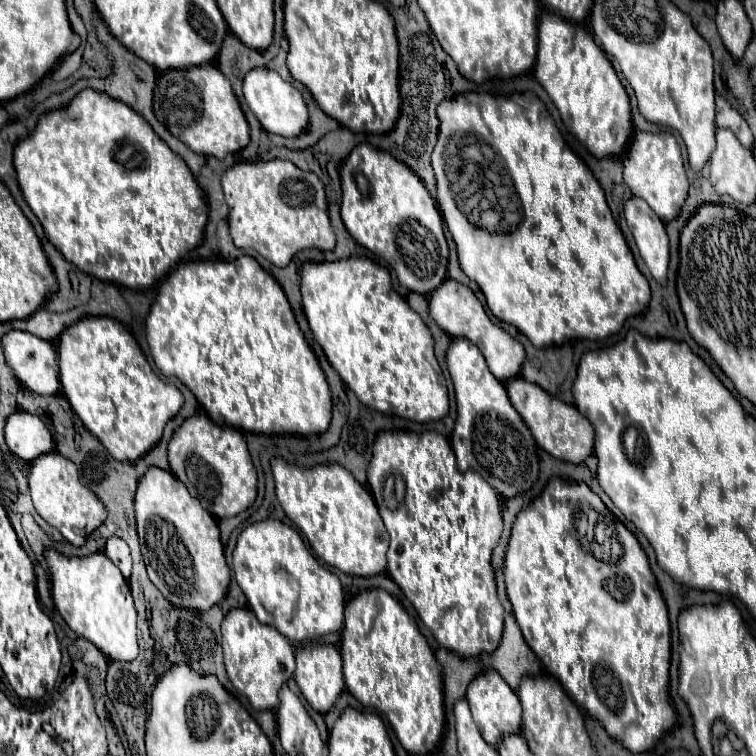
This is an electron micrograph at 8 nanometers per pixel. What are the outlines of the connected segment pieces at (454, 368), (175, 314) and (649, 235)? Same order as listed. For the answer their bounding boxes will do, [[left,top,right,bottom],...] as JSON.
[[446,338,538,498],[146,256,332,434],[624,196,670,284]]

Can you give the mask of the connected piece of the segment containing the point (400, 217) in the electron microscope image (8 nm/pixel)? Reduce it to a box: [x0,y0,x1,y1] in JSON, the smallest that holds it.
[340,144,448,294]

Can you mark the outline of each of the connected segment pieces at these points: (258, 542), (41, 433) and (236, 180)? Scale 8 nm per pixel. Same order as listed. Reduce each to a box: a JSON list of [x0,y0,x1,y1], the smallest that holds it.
[[232,520,344,642],[4,410,54,464],[222,158,336,268]]

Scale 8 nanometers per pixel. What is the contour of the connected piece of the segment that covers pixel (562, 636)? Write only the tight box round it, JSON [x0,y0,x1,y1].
[504,478,678,752]

